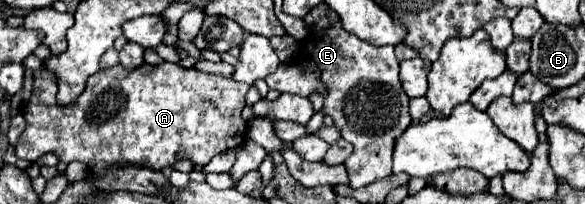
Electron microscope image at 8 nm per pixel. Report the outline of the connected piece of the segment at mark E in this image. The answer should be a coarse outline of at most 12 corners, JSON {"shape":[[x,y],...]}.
{"shape":[[339,22],[265,78],[323,96],[349,186],[391,174],[411,124],[393,46]]}

